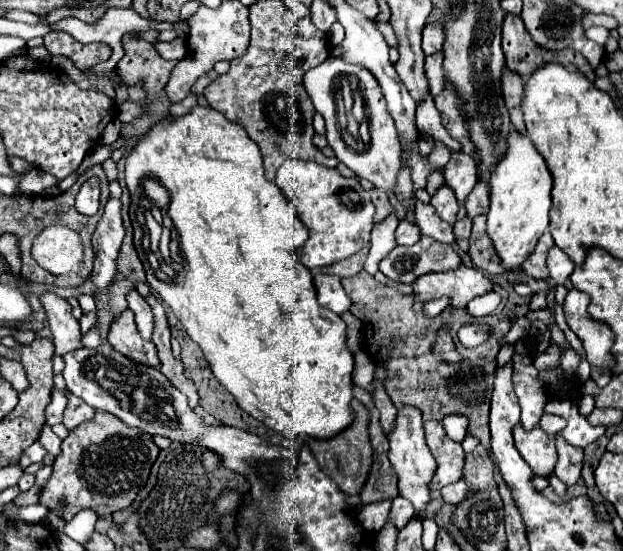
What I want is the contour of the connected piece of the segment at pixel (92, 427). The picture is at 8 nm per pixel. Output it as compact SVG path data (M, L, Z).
M98 409L90 421L80 425L76 431L70 431L62 441L62 453L56 457L52 477L42 487L38 501L50 511L62 507L60 515L66 523L82 509L92 509L98 517L112 515L134 503L140 489L148 483L158 453L160 449L150 433L128 427L118 421L118 417L112 417L112 413Z

